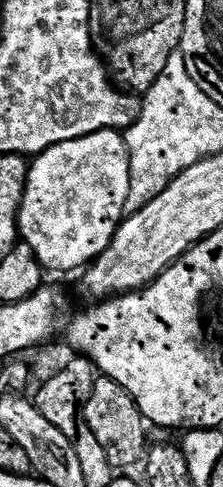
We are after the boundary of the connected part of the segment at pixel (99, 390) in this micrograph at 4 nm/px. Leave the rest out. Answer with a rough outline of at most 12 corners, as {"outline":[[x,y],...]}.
{"outline":[[105,375],[84,407],[114,470],[150,444],[134,398]]}

